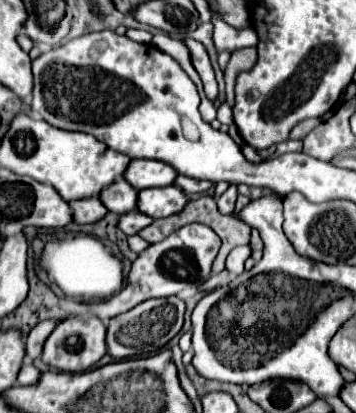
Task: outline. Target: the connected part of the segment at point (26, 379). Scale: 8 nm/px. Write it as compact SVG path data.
M25 363L23 367L21 367L21 371L19 371L19 379L17 379L17 383L19 385L33 385L37 379L39 379L39 369L33 365L33 363Z

